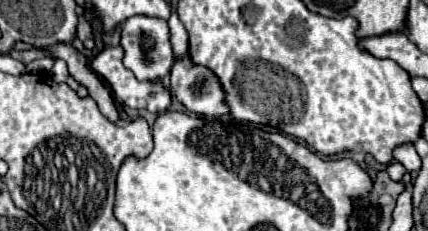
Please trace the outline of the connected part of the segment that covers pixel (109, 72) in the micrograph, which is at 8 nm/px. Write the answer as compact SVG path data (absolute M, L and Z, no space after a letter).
M109 47L93 57L91 67L101 75L113 89L115 97L127 107L147 109L155 113L167 111L171 105L171 93L161 83L137 81L135 75L123 67L121 47Z

